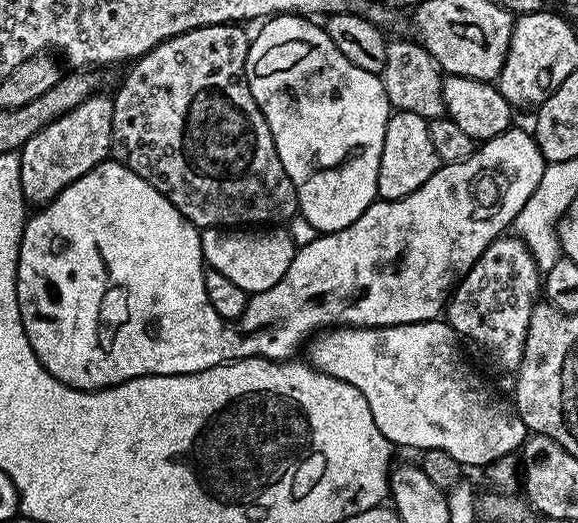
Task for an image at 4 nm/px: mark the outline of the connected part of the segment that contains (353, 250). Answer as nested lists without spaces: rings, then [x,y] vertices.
[[[512,126],[504,134],[500,134],[496,138],[479,143],[475,147],[474,152],[464,162],[456,162],[455,164],[442,164],[436,170],[436,174],[432,174],[432,178],[428,178],[428,182],[424,182],[424,186],[420,186],[412,194],[408,194],[399,200],[384,200],[381,198],[375,199],[366,208],[363,208],[360,218],[356,218],[356,222],[347,224],[344,230],[339,232],[327,232],[325,234],[315,235],[315,240],[310,240],[306,245],[299,247],[294,253],[292,262],[288,266],[288,270],[284,270],[284,278],[280,278],[280,282],[276,282],[276,286],[268,286],[268,290],[263,292],[255,292],[246,301],[246,309],[244,314],[238,320],[222,320],[220,314],[216,314],[216,310],[212,310],[212,302],[208,302],[208,290],[204,290],[204,278],[207,274],[207,269],[204,267],[202,259],[202,238],[199,229],[195,228],[194,224],[188,218],[184,218],[184,214],[180,214],[180,210],[176,210],[176,206],[172,206],[172,202],[168,202],[168,198],[164,198],[164,194],[160,194],[160,190],[156,190],[156,186],[152,186],[144,178],[140,178],[140,174],[136,174],[132,170],[128,170],[128,166],[118,163],[113,158],[107,158],[103,164],[97,164],[92,170],[88,170],[88,174],[84,174],[84,178],[76,178],[76,182],[72,182],[64,190],[60,190],[60,194],[56,194],[54,200],[49,204],[39,207],[38,212],[29,217],[22,231],[22,241],[20,242],[20,250],[18,251],[18,281],[16,282],[16,294],[18,295],[18,305],[20,306],[20,318],[24,326],[24,334],[28,334],[28,342],[32,346],[32,350],[36,354],[36,358],[40,358],[40,362],[44,366],[44,370],[48,370],[48,374],[52,374],[52,378],[56,378],[60,382],[64,382],[70,388],[79,388],[85,392],[97,392],[100,388],[111,388],[117,384],[123,384],[129,380],[135,380],[141,376],[187,376],[193,372],[200,370],[208,370],[217,364],[224,364],[231,360],[243,360],[249,356],[262,356],[266,360],[281,360],[289,361],[291,358],[299,355],[300,349],[313,337],[315,334],[328,328],[383,328],[384,326],[400,326],[401,324],[415,324],[416,322],[424,322],[425,320],[437,320],[443,315],[444,309],[461,277],[467,276],[470,273],[470,267],[476,263],[484,254],[484,250],[499,236],[503,235],[513,225],[516,214],[520,214],[520,210],[524,210],[524,202],[528,202],[528,198],[532,198],[532,190],[536,190],[536,186],[540,186],[540,178],[546,169],[546,159],[540,154],[540,146],[536,146],[533,135],[529,131],[521,132],[518,126]]]

